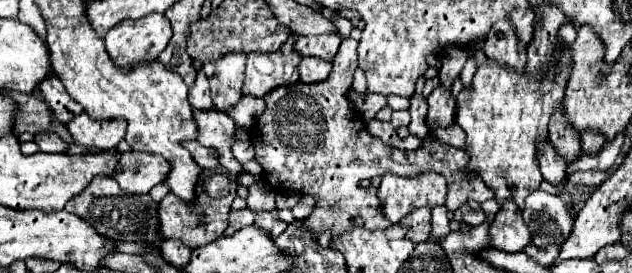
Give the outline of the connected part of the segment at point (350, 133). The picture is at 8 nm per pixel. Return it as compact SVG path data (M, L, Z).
M352 38L342 40L338 54L332 62L332 72L330 72L328 80L312 82L312 84L294 82L294 84L278 86L270 94L264 96L266 108L264 108L264 112L256 124L258 132L254 138L254 150L256 150L254 160L262 166L264 178L272 188L281 189L284 186L284 192L310 194L316 200L312 214L308 218L300 220L302 222L300 228L310 232L312 238L318 238L326 230L330 230L332 238L336 238L336 236L350 232L358 226L364 226L366 230L388 228L386 218L382 218L382 214L378 212L376 190L360 188L362 180L374 178L378 174L386 174L386 172L398 172L402 176L416 176L416 174L424 174L426 170L440 172L450 186L445 202L445 206L450 212L458 210L460 204L464 204L464 202L482 204L484 200L492 198L490 188L486 188L486 184L480 178L474 178L474 182L466 182L466 170L464 170L466 168L466 152L462 148L454 148L450 144L438 142L438 138L434 138L434 136L426 136L418 150L400 150L400 148L384 146L380 138L374 138L372 134L366 132L364 120L358 116L358 112L352 110L352 106L348 102L348 90L352 86L354 72L358 68L356 48L358 48L356 40L352 40Z

